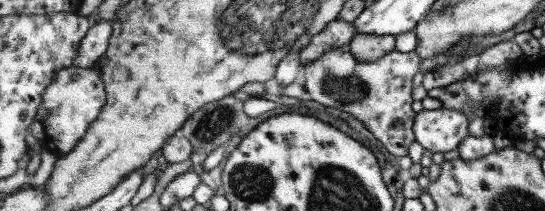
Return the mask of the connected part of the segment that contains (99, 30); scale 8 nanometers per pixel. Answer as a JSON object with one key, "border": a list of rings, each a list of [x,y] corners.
{"border":[[[100,21],[82,41],[80,55],[75,65],[82,68],[95,68],[97,62],[108,52],[114,34],[112,21]]]}

